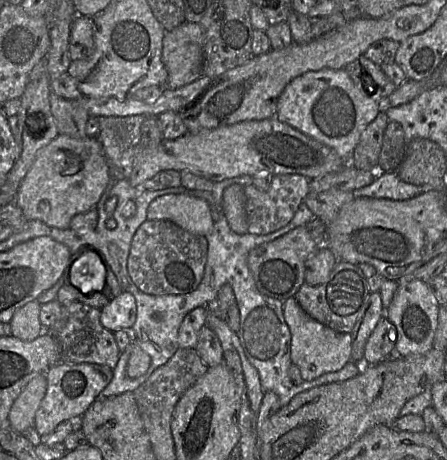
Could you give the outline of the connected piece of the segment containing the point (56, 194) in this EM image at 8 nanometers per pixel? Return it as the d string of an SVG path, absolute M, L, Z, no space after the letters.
M59 134L40 149L15 198L25 218L67 229L75 215L94 209L111 182L111 168L102 149L97 137L79 139L66 134Z

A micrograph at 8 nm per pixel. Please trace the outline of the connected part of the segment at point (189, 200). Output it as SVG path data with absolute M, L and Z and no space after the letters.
M186 193L155 198L148 207L147 219L168 220L189 233L204 237L214 226L207 202Z

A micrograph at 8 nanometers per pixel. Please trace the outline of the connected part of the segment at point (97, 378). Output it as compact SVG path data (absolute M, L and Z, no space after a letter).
M59 362L46 372L46 377L46 395L36 413L34 423L34 428L42 437L48 436L65 421L81 419L112 381L113 369L99 364Z

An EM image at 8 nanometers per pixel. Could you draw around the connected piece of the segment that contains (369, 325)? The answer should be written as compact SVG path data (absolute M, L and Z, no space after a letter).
M370 292L368 302L361 308L355 327L352 331L351 362L363 363L366 342L379 320L386 314L382 305L380 292Z

